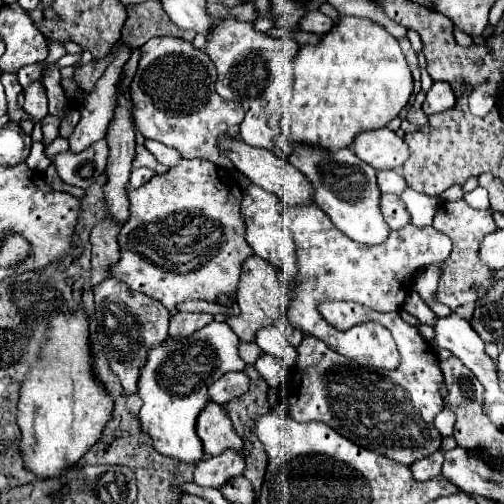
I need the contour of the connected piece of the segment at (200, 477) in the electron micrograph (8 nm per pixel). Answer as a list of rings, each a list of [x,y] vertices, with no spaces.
[[[226,449],[218,457],[208,457],[196,465],[194,483],[202,487],[220,489],[228,479],[242,475],[244,471],[244,457],[240,451]]]

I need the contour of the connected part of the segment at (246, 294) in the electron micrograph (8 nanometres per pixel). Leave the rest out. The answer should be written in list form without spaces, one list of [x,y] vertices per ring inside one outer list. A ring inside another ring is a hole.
[[[252,255],[250,259],[246,259],[242,265],[236,301],[240,307],[240,315],[232,315],[226,321],[234,329],[234,333],[240,337],[240,341],[254,341],[254,333],[260,327],[274,323],[274,319],[282,313],[286,305],[286,291],[276,275],[276,269],[268,261],[262,261],[262,257],[258,255]]]

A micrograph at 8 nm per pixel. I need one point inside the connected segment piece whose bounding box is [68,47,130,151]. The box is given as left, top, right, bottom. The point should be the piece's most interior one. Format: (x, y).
(97, 109)

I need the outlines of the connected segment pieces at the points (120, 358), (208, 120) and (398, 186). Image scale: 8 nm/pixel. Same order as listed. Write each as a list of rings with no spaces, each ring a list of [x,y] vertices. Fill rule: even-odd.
[[[106,279],[102,285],[94,285],[94,307],[96,307],[96,335],[98,343],[108,357],[110,369],[118,375],[124,393],[138,393],[138,377],[142,365],[146,365],[146,353],[154,345],[160,345],[168,335],[170,315],[162,305],[138,291],[132,291],[124,281]]]
[[[154,37],[142,45],[142,59],[130,85],[134,119],[146,139],[156,139],[178,149],[184,159],[200,157],[214,161],[226,171],[234,171],[230,159],[218,151],[218,137],[222,133],[238,133],[244,111],[234,101],[222,99],[214,83],[214,63],[202,49],[192,47],[192,43],[184,39]]]
[[[378,171],[376,177],[378,177],[378,187],[380,187],[382,193],[398,195],[406,187],[406,181],[398,171]]]

